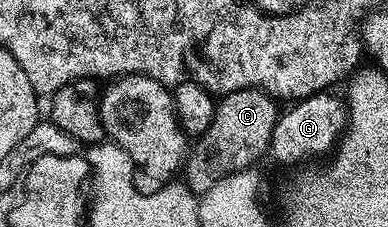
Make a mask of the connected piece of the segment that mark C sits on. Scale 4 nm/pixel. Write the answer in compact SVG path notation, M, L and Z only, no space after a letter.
M236 90L224 95L213 107L213 119L207 129L188 147L183 163L183 181L194 194L205 194L215 183L223 180L228 174L246 170L260 156L270 149L273 140L273 129L279 117L278 103L263 90Z

